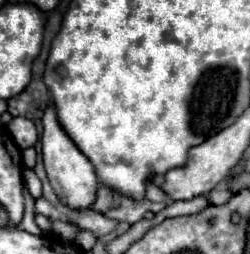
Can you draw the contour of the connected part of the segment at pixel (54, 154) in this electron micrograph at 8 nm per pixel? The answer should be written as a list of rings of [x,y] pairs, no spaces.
[[[49,106],[43,116],[41,154],[43,154],[47,178],[55,190],[57,198],[61,200],[61,204],[65,204],[67,208],[73,208],[73,210],[87,210],[97,198],[97,188],[99,188],[97,174],[93,172],[93,164],[89,164],[89,160],[83,156],[83,152],[77,152],[77,146],[73,144],[73,140],[69,140],[69,136],[65,136],[65,132],[61,132],[61,126],[57,124],[57,116],[53,116],[53,106]]]

